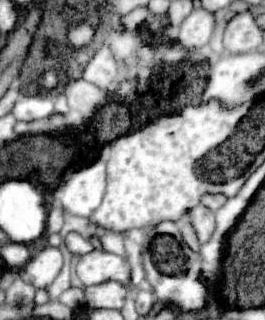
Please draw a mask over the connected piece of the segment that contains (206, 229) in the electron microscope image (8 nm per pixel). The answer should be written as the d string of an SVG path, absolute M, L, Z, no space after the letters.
M199 205L197 209L193 209L193 213L189 213L189 221L195 227L199 241L207 243L215 231L215 215L207 207Z

